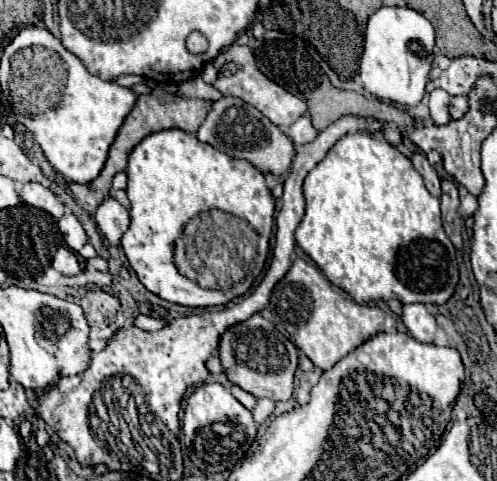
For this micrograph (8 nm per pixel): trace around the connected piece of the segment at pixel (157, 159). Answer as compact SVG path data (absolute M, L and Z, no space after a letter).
M168 129L168 131L158 131L148 135L140 145L132 149L126 175L128 175L126 193L130 199L132 221L128 231L122 237L122 249L130 261L130 267L134 269L140 283L148 291L152 291L160 299L166 299L178 305L212 307L212 305L226 305L228 301L244 295L250 289L252 275L256 275L256 271L252 271L248 279L244 279L244 283L236 283L236 287L230 287L228 291L204 291L204 287L196 287L196 283L192 283L192 279L182 275L178 267L174 265L174 243L176 239L180 239L180 231L184 231L184 223L200 215L200 211L212 211L212 209L228 211L230 215L236 215L248 221L256 231L260 231L260 247L258 247L258 259L256 259L256 267L260 267L260 263L264 263L268 255L268 239L270 239L272 223L274 223L274 199L272 199L272 193L266 189L264 175L254 165L250 165L248 161L232 161L226 153L214 149L212 145L200 143L192 133L180 131L180 129Z

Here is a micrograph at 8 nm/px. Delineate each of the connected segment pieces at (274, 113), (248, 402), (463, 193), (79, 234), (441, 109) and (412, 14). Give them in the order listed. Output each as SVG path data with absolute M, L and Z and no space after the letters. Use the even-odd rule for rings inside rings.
M232 43L230 47L226 47L220 55L218 55L218 61L214 61L214 67L218 69L218 79L214 81L214 87L218 91L222 91L224 95L232 95L232 97L238 97L246 103L250 103L252 107L256 107L258 111L262 111L274 125L278 125L282 131L288 131L290 123L296 121L298 117L302 115L308 115L308 107L302 99L294 97L292 93L288 93L284 87L276 85L272 79L268 79L258 67L256 67L256 59L254 59L254 53L250 47L246 45L238 45L238 43ZM226 63L236 63L236 73L230 73L230 75L224 75L222 73L222 67Z
M232 385L230 387L230 393L244 405L244 407L248 407L248 409L254 409L254 405L256 405L256 397L254 395L250 395L250 393L246 393L246 391L242 391L240 387L236 387L236 385Z
M460 187L460 209L458 209L458 213L462 217L472 217L476 213L476 207L478 207L478 199L474 195L470 195L464 187Z
M70 211L64 213L64 217L58 221L58 227L60 227L66 243L74 251L78 251L86 243L86 239L88 239L86 233L84 233L84 229L82 229L82 225L80 225L80 221Z
M434 89L430 93L430 117L436 125L446 125L450 121L448 105L450 105L450 95L444 89Z
M382 7L370 19L366 27L366 43L360 59L360 79L364 89L378 99L394 101L400 105L418 105L424 95L428 73L432 69L434 27L430 21L410 7ZM410 41L418 41L426 49L426 57L418 57L408 49Z

